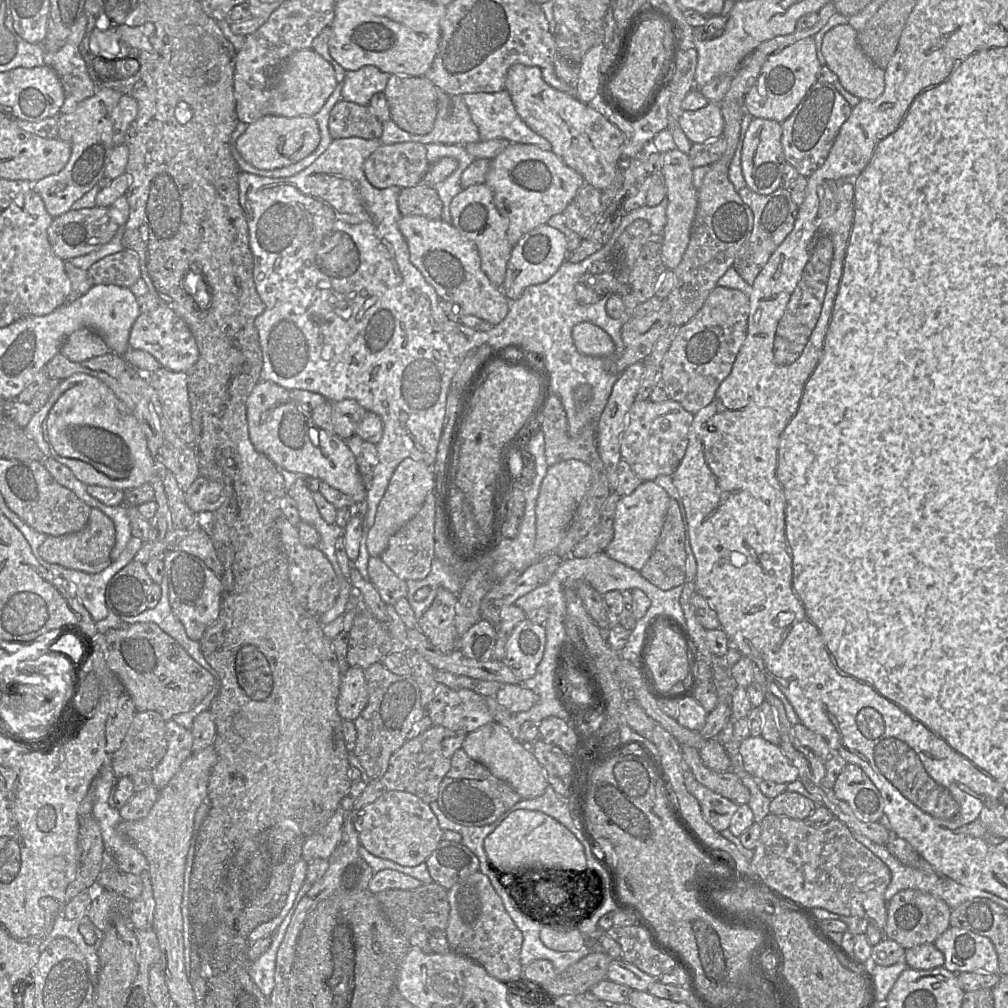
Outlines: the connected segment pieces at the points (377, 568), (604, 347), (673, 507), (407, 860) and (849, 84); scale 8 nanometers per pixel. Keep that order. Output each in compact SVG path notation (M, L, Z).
M370 556L368 575L386 604L394 605L399 599L407 597L406 581L400 579L380 557Z
M590 322L575 325L572 328L572 339L577 351L585 356L609 357L615 352L611 337Z
M672 497L656 547L640 573L661 590L686 582L684 526L678 503Z
M390 791L365 805L354 820L360 844L371 854L402 866L425 863L443 838L437 817L417 796L404 791Z
M837 25L828 31L822 41L826 65L837 76L842 86L860 100L875 100L885 88L885 72L875 65L860 49L858 32L850 25Z

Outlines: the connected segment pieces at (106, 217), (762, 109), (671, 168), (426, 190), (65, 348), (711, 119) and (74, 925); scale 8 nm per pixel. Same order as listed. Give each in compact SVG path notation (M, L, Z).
M110 207L70 210L53 218L47 236L53 253L64 261L99 250L115 236L119 225L110 214Z
M814 37L803 38L769 56L762 66L756 83L743 98L744 110L753 118L782 123L790 117L811 86L818 81L821 66L817 58Z
M678 149L662 154L661 175L668 201L666 224L661 237L662 257L666 267L671 270L674 270L682 260L690 241L691 228L696 215L697 189L693 185L693 169L688 154Z
M418 184L402 188L397 202L402 216L423 216L432 220L442 219L443 203L432 186Z
M88 328L70 334L63 342L60 352L75 362L113 353L101 336Z
M708 102L697 110L682 110L678 125L692 144L717 139L724 130L720 103Z
M60 914L54 922L52 931L43 941L42 949L46 948L56 938L70 939L86 958L93 984L97 989L100 969L98 950L105 933L92 923L89 916L70 920L64 914Z

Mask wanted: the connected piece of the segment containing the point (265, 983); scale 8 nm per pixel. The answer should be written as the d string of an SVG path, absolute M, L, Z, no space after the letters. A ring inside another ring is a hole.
M290 909L272 935L272 941L267 951L253 961L249 968L249 974L253 982L266 997L270 997L275 986L277 952L288 929L288 922L291 921L291 917L294 915L294 911L295 909Z

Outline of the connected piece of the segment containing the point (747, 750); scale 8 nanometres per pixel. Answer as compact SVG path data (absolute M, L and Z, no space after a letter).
M750 736L740 742L739 753L745 771L758 781L788 784L799 779L799 773L783 754L779 745Z

